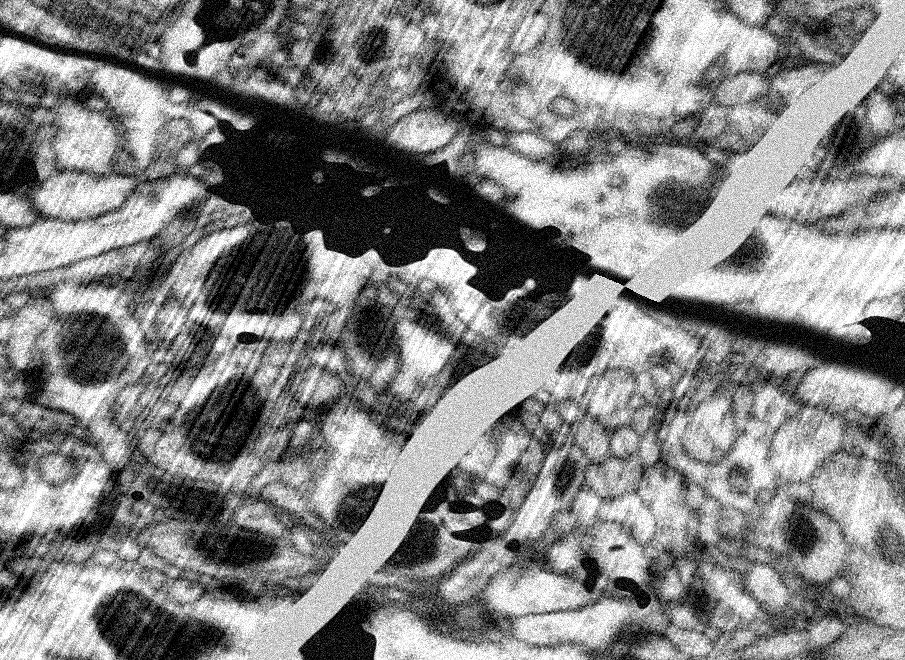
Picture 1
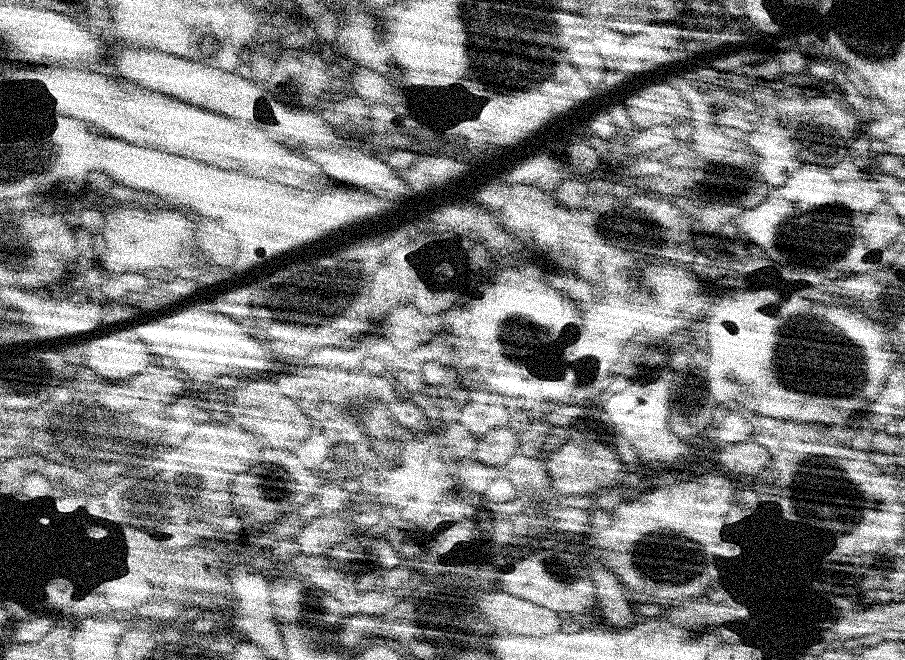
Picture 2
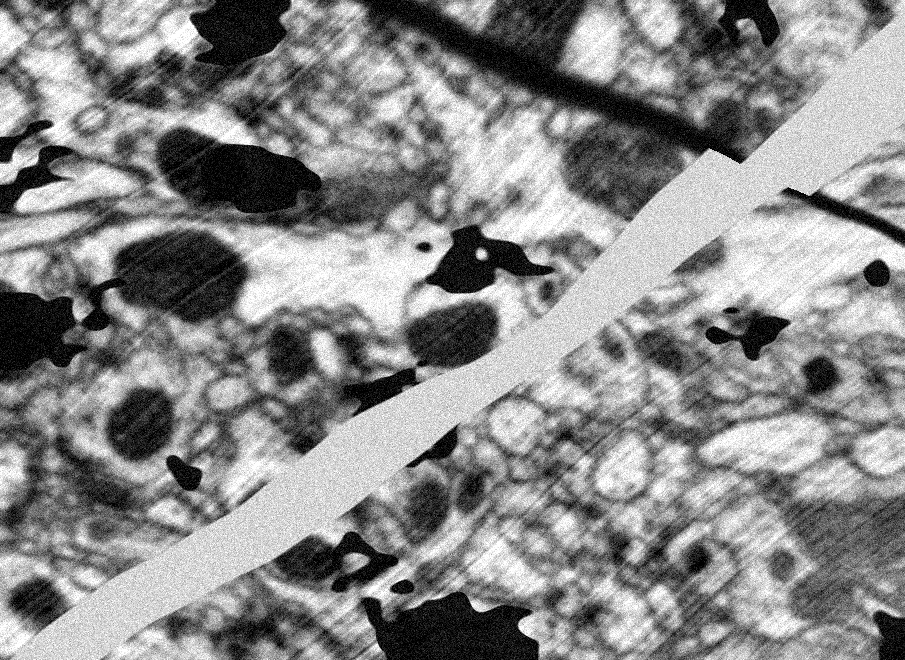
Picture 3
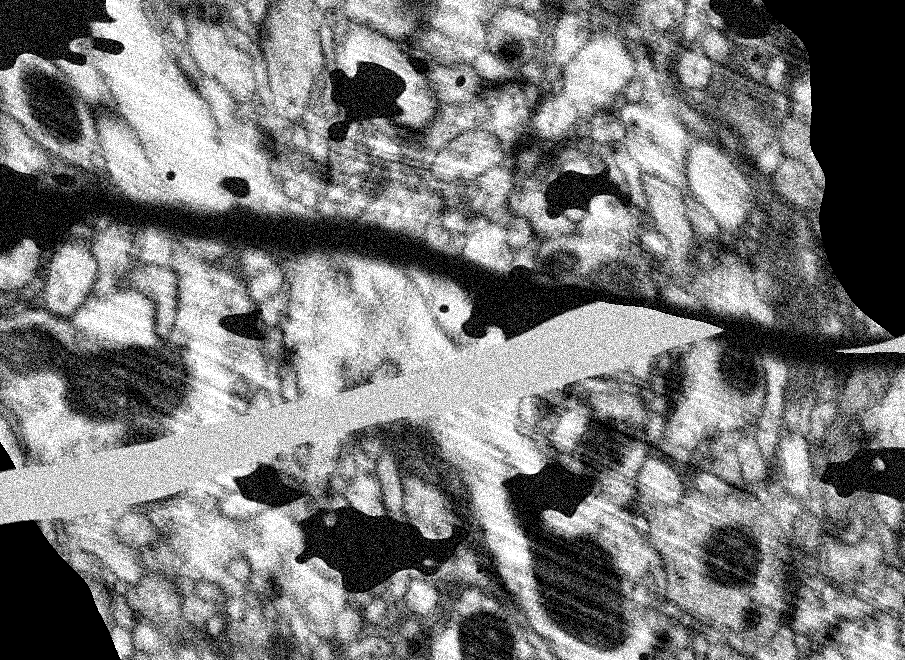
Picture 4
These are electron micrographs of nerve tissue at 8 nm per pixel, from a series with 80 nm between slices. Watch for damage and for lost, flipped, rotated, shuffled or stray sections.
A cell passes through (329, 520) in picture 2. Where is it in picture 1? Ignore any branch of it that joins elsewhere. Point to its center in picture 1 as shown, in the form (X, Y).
(764, 585)

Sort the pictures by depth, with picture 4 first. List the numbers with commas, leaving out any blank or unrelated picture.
4, 3, 1, 2

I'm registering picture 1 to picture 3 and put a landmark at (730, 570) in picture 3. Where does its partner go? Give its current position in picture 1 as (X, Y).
(839, 552)

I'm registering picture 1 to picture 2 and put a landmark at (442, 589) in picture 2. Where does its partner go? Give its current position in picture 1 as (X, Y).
(629, 617)

